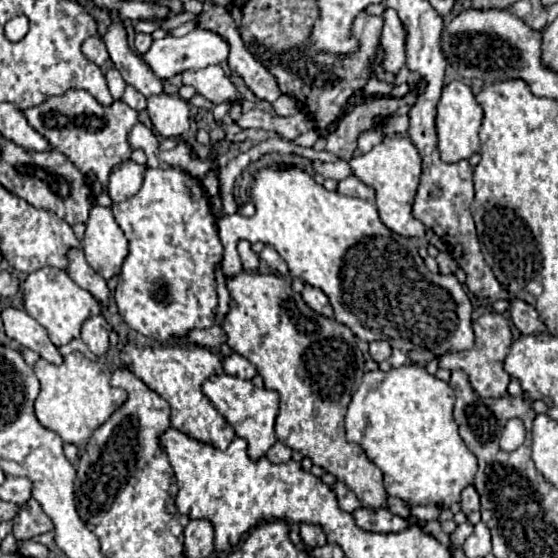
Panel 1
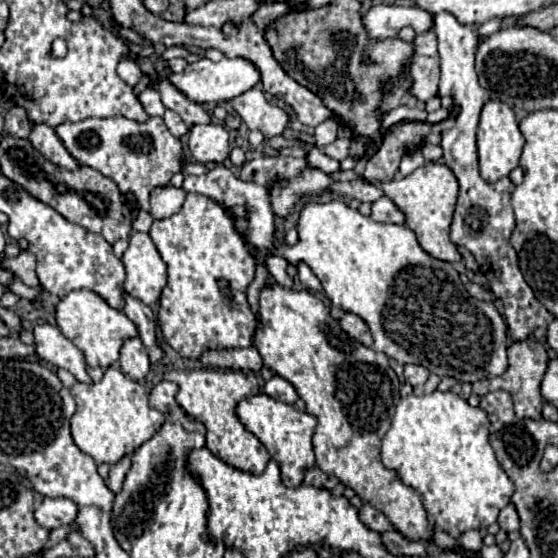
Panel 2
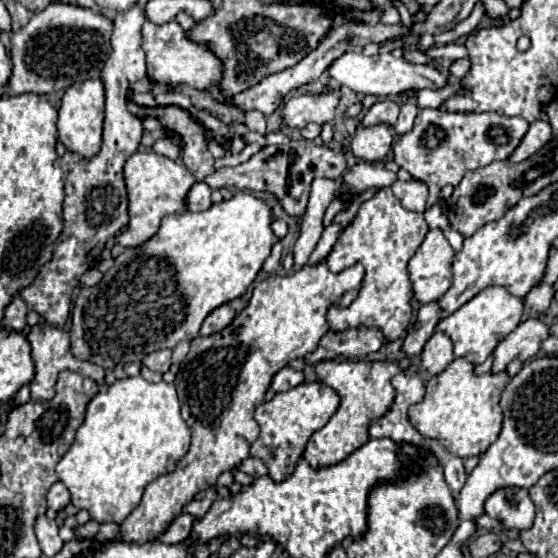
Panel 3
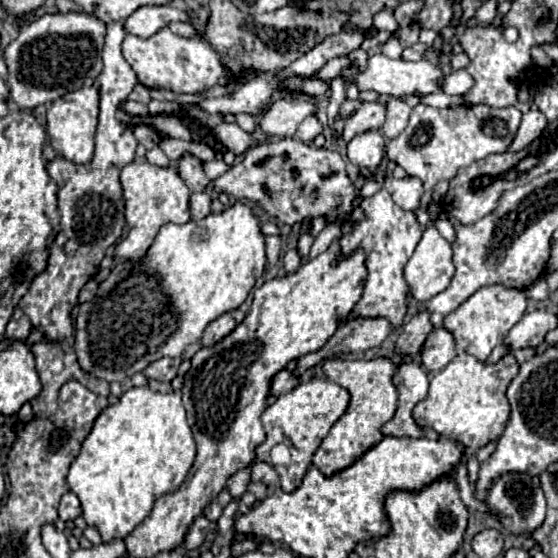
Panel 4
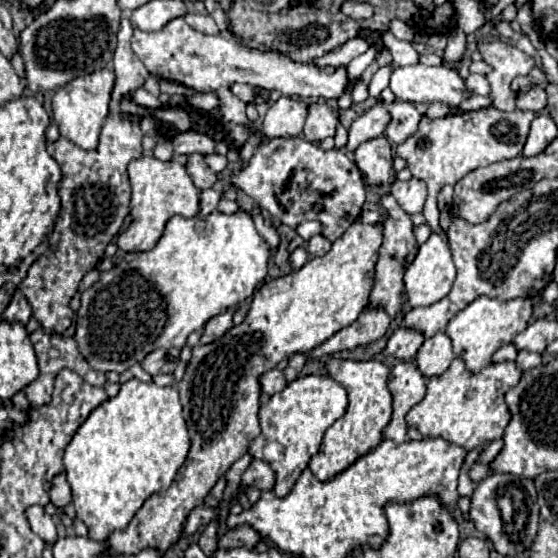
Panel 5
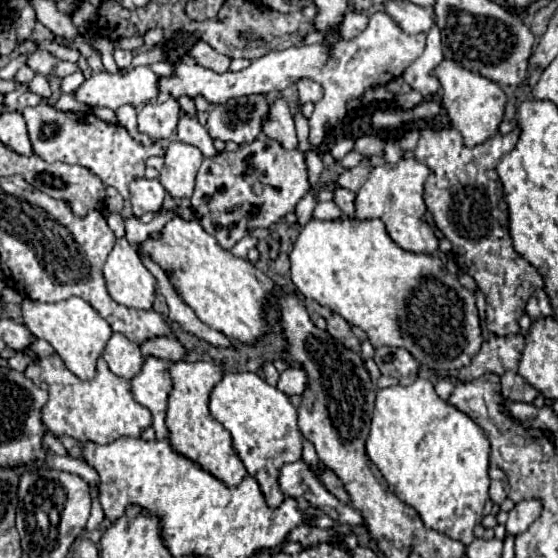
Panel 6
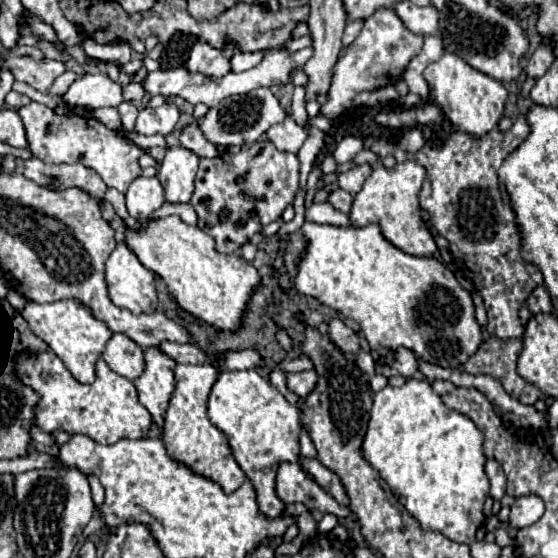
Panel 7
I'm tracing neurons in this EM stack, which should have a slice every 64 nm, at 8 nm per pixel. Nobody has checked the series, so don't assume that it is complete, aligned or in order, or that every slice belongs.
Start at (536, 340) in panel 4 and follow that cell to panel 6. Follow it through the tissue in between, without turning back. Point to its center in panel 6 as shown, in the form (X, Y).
(18, 336)

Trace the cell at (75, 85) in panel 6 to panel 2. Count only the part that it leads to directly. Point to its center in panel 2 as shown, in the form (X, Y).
(151, 100)

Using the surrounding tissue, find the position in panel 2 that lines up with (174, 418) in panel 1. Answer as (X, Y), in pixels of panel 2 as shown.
(212, 441)

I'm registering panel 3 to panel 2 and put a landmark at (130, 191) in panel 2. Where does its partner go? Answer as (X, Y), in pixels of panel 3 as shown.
(448, 185)

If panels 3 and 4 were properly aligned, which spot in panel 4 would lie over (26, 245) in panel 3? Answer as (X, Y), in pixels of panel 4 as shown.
(24, 259)

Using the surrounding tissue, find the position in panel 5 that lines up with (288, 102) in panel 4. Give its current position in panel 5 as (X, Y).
(297, 100)

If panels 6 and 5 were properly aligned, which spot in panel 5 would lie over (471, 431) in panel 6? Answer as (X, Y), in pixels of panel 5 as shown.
(86, 431)

